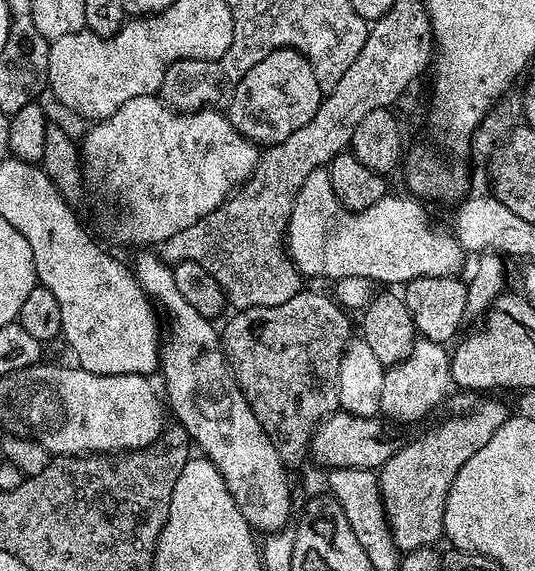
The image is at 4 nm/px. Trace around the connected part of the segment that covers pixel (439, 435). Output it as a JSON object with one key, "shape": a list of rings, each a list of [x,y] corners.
{"shape":[[[485,403],[466,415],[457,415],[431,428],[426,435],[410,443],[402,442],[395,454],[379,468],[377,480],[381,486],[385,519],[398,552],[408,553],[420,547],[433,547],[436,539],[442,538],[445,501],[459,469],[471,461],[471,457],[475,457],[475,453],[479,453],[479,449],[483,449],[491,437],[495,437],[499,425],[506,423],[510,417],[511,411],[503,404]]]}

